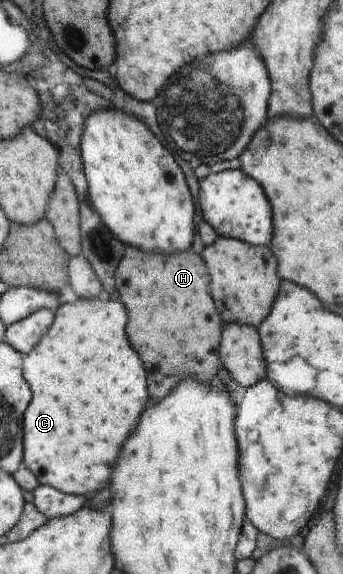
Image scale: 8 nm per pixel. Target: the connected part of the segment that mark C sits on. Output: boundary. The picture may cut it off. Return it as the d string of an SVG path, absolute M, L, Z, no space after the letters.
M79 297L74 302L60 304L55 314L56 320L52 321L40 344L25 356L24 371L26 382L30 382L32 402L24 412L23 464L40 484L85 496L110 482L110 468L120 454L118 450L136 430L146 410L146 370L124 336L128 316L120 302Z

